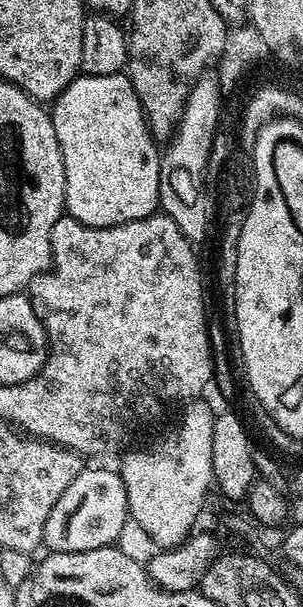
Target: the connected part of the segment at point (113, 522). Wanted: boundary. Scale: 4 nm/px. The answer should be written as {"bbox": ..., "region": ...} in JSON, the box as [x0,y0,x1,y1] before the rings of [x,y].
{"bbox":[42,466,128,553],"region":[[[95,466],[80,470],[77,480],[61,492],[61,500],[53,504],[49,520],[45,520],[42,545],[57,553],[81,553],[118,543],[123,525],[128,525],[127,493],[122,473]]]}

